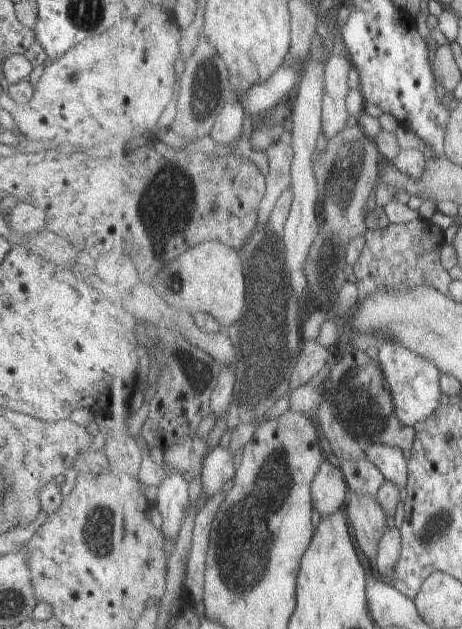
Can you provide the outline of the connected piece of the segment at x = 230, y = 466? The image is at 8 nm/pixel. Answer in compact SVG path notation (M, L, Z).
M218 446L207 458L204 472L201 475L203 491L208 497L213 497L225 489L225 485L236 479L238 474L235 452Z

